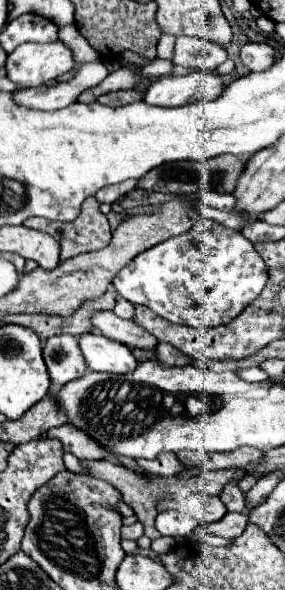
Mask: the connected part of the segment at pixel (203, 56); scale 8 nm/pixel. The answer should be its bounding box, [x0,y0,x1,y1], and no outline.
[172,37,226,71]

